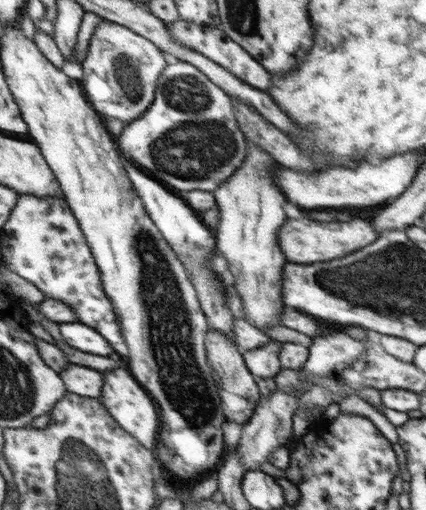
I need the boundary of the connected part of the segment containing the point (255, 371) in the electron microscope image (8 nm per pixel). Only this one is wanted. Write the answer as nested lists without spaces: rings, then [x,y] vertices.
[[[270,340],[264,346],[247,350],[245,364],[251,374],[258,377],[273,378],[280,372],[279,350],[284,346],[277,340]]]

